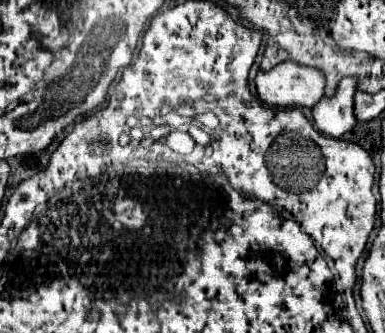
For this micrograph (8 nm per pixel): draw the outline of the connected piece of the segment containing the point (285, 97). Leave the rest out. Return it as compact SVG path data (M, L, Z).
M283 62L269 72L259 72L255 84L259 98L269 106L313 108L323 96L325 78L323 72L315 68Z

